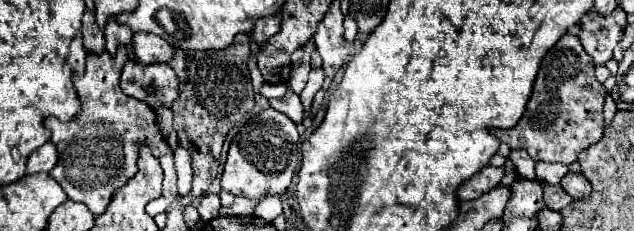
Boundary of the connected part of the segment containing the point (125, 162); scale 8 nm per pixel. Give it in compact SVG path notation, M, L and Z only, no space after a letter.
M123 47L117 51L115 59L111 59L107 51L103 51L103 55L99 57L87 55L85 75L75 77L81 113L69 123L59 123L59 119L53 117L47 117L43 123L51 131L51 143L57 145L59 153L59 161L49 175L63 187L69 199L85 203L93 215L101 215L107 209L113 191L125 185L125 181L137 171L137 143L149 145L153 155L161 161L161 167L165 171L163 201L171 203L171 199L175 199L177 195L173 151L159 135L159 129L155 125L155 113L147 109L147 103L127 97L119 87L125 61L127 53Z

